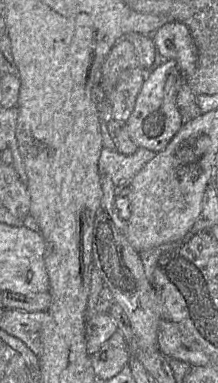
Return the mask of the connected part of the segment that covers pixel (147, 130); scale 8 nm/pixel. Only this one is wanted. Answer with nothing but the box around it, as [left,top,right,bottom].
[125,59,184,153]

